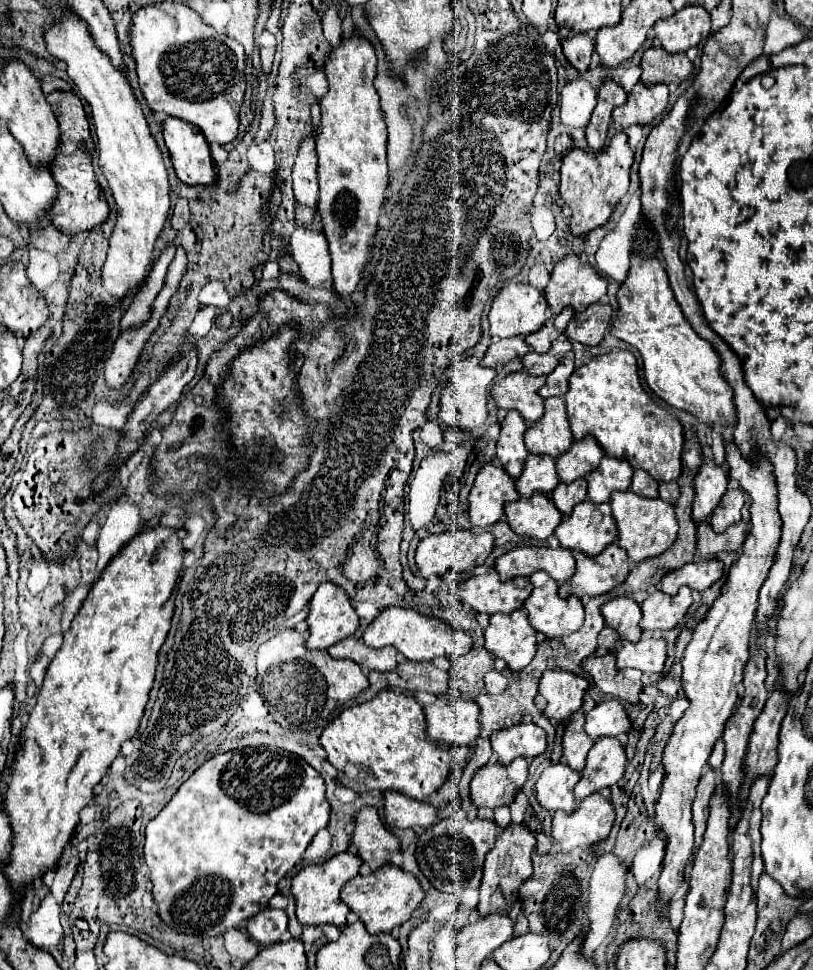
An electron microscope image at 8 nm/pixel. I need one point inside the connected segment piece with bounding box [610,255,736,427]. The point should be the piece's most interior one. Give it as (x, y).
(683, 369)

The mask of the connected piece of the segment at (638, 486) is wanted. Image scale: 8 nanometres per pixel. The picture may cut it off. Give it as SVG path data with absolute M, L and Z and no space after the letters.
M634 469L630 491L638 493L642 497L656 499L658 497L658 481L654 481L648 473L642 473L642 469Z

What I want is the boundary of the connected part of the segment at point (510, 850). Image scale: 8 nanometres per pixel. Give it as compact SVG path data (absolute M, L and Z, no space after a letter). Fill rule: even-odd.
M510 823L508 829L504 829L498 835L498 841L490 849L490 853L486 853L486 861L484 861L484 877L482 877L482 885L480 885L480 903L478 903L482 917L486 917L492 911L508 913L508 907L518 899L520 885L532 875L530 855L532 855L534 847L536 847L536 837L524 823L520 823L520 825Z

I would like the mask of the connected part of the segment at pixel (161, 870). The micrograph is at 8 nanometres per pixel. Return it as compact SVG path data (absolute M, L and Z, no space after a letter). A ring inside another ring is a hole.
M276 747L238 749L212 757L146 825L144 861L150 869L160 917L166 925L190 935L222 935L238 927L268 907L280 879L302 859L312 837L328 825L328 817L324 779L302 757Z

